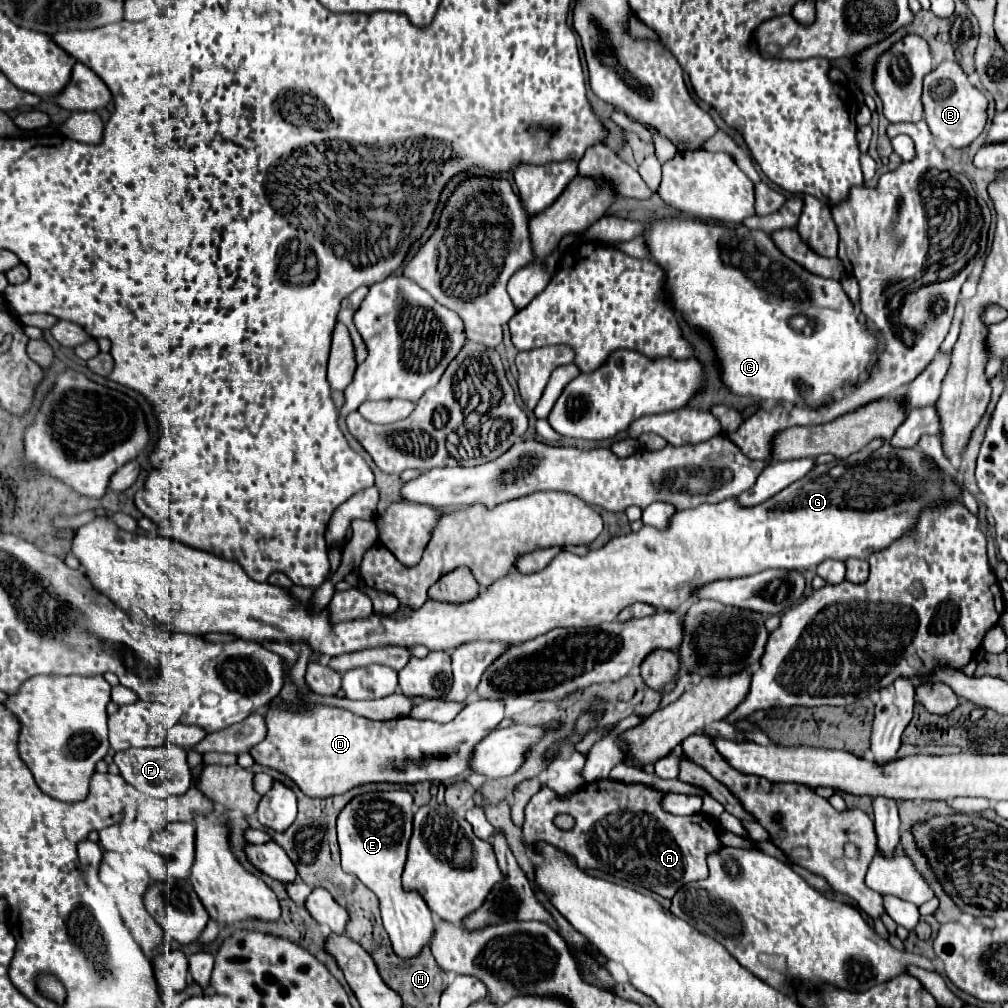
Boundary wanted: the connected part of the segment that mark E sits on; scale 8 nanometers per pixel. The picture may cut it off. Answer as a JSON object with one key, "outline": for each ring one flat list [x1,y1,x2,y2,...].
{"outline":[[406,790,360,794,342,808,342,812,338,814,336,826,338,826,338,844,340,844,340,854,342,854,342,870,358,876,378,896,382,922,392,940,394,952,398,956,416,956,416,952,420,952,420,948,430,942,432,932,434,932,434,922,432,922,432,914,424,898,416,890,404,890,402,880,400,880,402,868,406,862,408,840,412,834,412,794]]}

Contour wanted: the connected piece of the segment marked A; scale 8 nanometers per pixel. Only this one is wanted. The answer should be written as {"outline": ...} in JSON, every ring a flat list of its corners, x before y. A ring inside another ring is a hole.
{"outline":[[596,780,562,798,544,784,526,808,524,846,532,850,536,842,552,844,572,856,580,870,602,870,618,880,634,882,664,898,672,898,684,884,708,878,708,856,720,852,724,844,714,818,702,812,692,816,668,814,662,808,664,796,666,792,648,784],[558,814,570,814,576,820,574,828,556,828,554,818]]}

